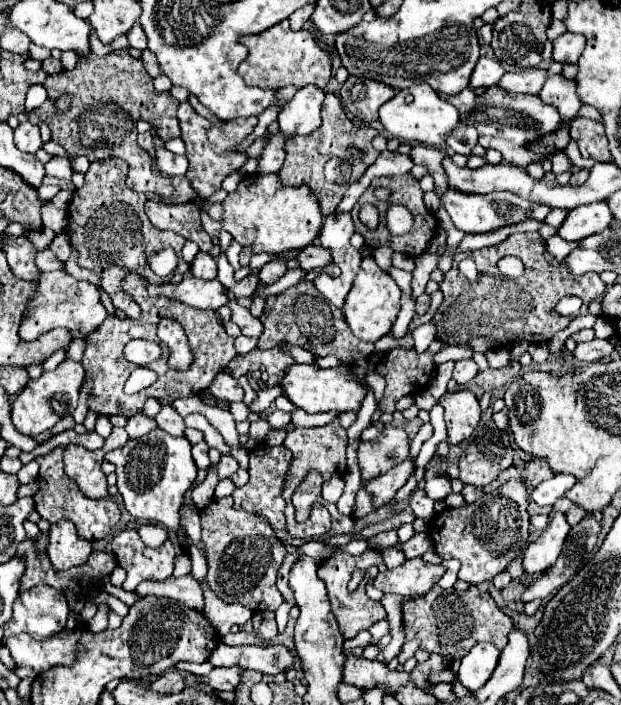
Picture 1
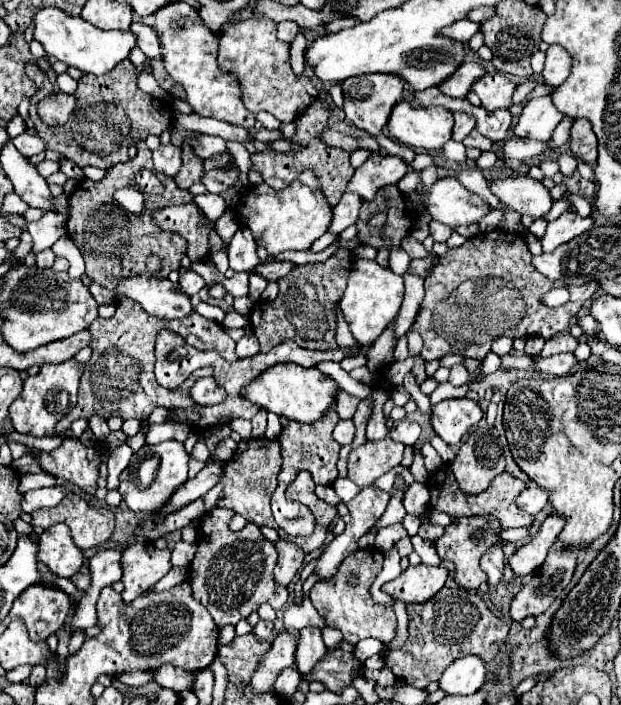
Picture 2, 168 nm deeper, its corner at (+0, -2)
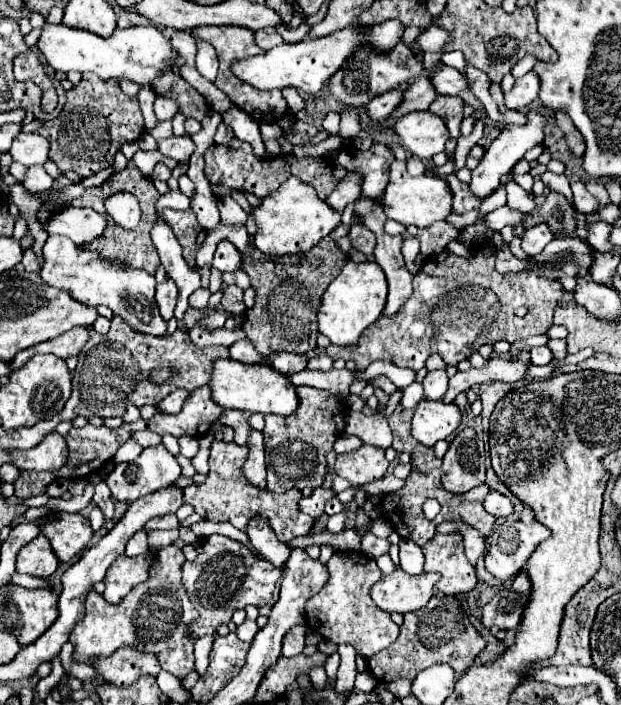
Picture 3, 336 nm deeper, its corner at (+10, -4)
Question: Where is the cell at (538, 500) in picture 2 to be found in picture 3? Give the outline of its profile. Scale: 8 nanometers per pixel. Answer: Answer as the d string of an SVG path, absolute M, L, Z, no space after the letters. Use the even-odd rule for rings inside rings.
M489 491L489 495L485 497L485 509L495 517L509 517L515 513L515 505L511 503L511 499L497 491Z

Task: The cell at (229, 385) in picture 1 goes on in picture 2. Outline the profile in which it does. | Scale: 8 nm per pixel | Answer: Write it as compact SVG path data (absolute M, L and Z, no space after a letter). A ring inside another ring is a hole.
M203 377L199 379L191 391L189 397L197 403L197 405L215 405L223 401L223 391L219 391L219 387L215 387L215 379L213 377Z

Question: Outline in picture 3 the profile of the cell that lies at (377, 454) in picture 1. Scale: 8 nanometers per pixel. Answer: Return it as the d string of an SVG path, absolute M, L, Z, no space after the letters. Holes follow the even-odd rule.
M361 445L357 451L339 455L335 461L335 473L353 487L381 479L387 473L387 467L389 461L385 459L385 449L375 445Z

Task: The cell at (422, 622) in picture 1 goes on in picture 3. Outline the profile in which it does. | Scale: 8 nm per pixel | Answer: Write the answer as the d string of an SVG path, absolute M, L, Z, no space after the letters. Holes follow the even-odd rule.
M433 595L425 609L405 613L405 621L399 627L397 641L381 653L369 657L367 663L369 671L381 683L391 683L397 679L411 681L413 677L417 677L419 671L437 663L449 663L457 671L457 675L463 675L473 665L477 655L485 649L485 645L487 641L473 627L469 615L463 611L461 603L455 597Z

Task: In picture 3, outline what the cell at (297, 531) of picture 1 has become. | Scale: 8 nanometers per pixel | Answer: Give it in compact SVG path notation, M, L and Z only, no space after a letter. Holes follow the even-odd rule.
M297 387L299 407L293 415L265 415L265 457L267 457L267 489L271 493L285 493L291 487L315 489L321 487L327 475L325 453L343 433L345 409L327 391L313 387Z

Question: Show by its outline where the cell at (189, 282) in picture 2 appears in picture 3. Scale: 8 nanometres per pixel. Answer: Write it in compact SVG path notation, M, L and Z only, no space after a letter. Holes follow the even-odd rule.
M167 279L165 283L157 285L157 293L155 293L155 301L161 309L161 315L165 319L171 319L173 317L173 311L175 311L177 299L179 299L179 289L175 285L175 281Z

